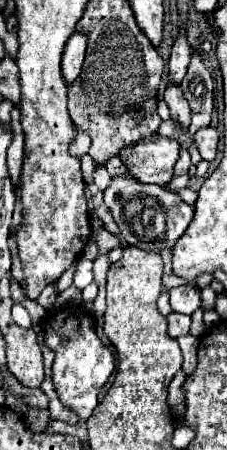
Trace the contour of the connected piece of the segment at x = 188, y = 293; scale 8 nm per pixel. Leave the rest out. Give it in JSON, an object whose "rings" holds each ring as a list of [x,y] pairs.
{"rings":[[[175,287],[169,291],[169,295],[171,295],[171,309],[175,313],[193,315],[193,311],[199,309],[201,305],[199,293],[193,287]]]}

